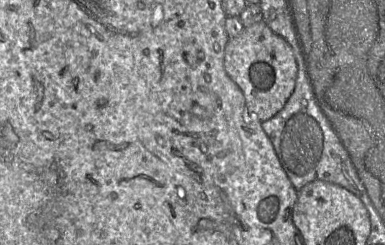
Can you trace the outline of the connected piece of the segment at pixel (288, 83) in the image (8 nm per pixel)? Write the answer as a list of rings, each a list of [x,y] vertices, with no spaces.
[[[263,21],[245,27],[239,35],[229,39],[224,51],[224,68],[242,91],[249,112],[261,123],[276,115],[284,107],[294,90],[298,70],[291,46]]]

